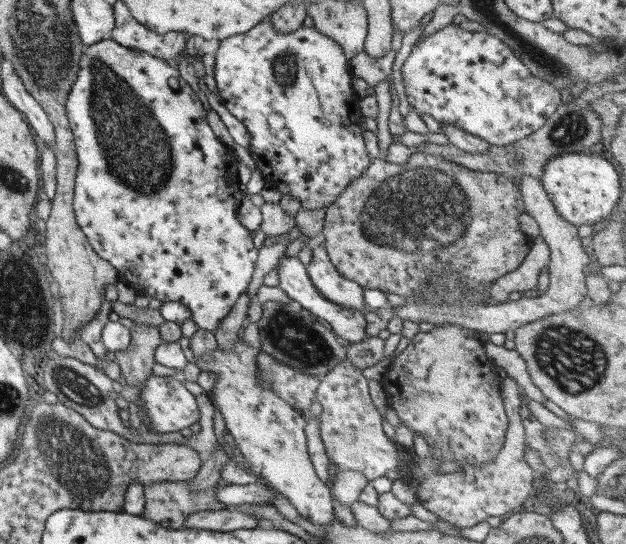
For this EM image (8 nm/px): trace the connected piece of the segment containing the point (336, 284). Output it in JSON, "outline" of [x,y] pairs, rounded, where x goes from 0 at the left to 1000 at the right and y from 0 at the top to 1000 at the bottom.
{"outline":[[[511,443],[500,449],[498,472],[490,483],[490,509],[510,542],[551,568],[581,572],[580,531],[567,518],[546,511],[521,469]]]}

